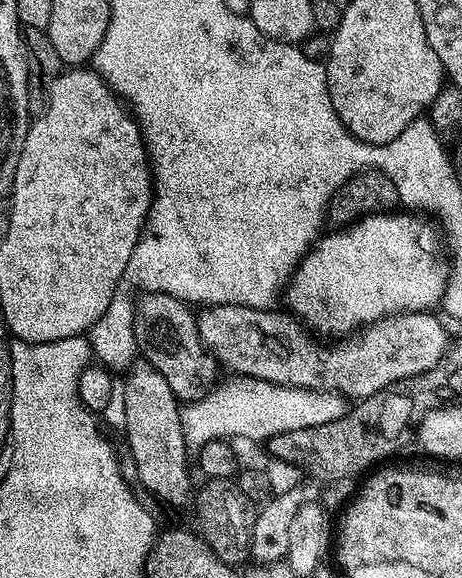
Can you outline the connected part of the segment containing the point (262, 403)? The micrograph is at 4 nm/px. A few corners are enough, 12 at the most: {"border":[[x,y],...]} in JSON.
{"border":[[240,376],[201,398],[205,440],[340,420],[346,397]]}

